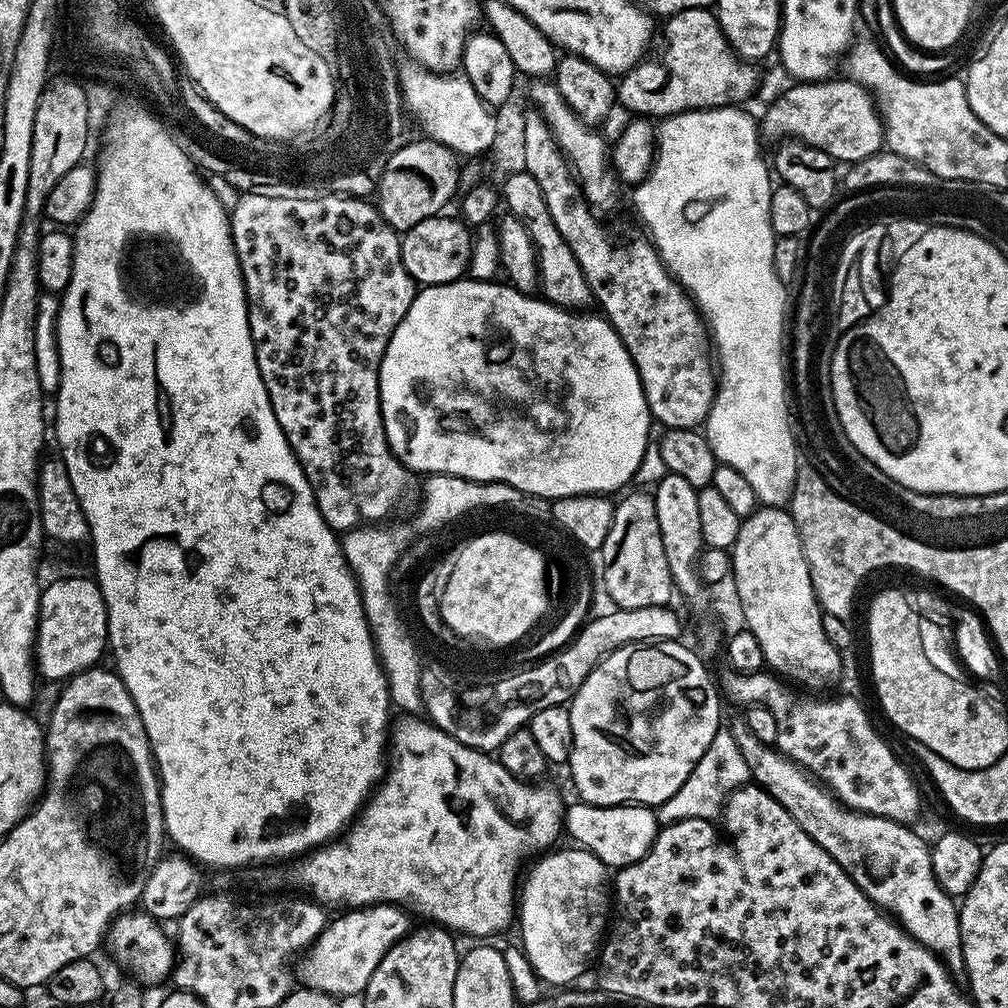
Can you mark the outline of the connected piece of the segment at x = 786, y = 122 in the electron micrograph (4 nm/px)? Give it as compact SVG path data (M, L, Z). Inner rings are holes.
M829 78L827 80L818 80L815 82L796 82L791 86L784 89L784 92L781 96L772 104L770 107L762 112L762 132L765 137L768 136L772 140L776 140L775 142L783 141L785 138L795 138L801 140L804 144L809 144L810 146L814 146L818 150L822 150L826 154L830 154L832 156L833 161L841 162L840 160L844 160L843 163L845 165L857 164L859 160L862 158L870 158L874 153L881 151L885 147L884 142L884 122L880 119L880 114L876 106L876 101L871 92L868 91L867 88L863 88L861 84L855 84L853 80L847 78L841 78L841 80L836 80L837 78ZM852 92L856 95L856 109L852 112Z

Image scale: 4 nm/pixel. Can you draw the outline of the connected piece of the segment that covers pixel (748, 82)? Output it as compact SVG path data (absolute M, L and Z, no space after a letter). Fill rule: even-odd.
M691 8L676 12L663 21L664 53L649 55L636 64L628 73L619 77L615 85L616 100L624 108L629 108L637 117L663 118L679 112L693 112L699 108L727 108L740 106L748 95L758 88L758 69L755 63L741 60L733 52L712 8Z

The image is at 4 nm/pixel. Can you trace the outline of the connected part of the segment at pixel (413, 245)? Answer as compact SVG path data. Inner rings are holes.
M448 215L431 216L403 233L400 257L417 285L448 284L451 280L461 279L465 275L474 236L463 219L455 220Z

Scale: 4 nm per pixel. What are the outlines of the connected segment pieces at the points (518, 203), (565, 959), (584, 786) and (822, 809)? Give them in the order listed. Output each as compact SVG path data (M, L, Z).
M526 171L510 172L504 182L504 192L502 188L502 198L506 200L509 215L518 218L525 227L532 245L536 248L536 265L540 271L539 291L543 299L557 304L559 308L569 310L584 310L593 303L592 291L582 274L582 266L578 266L578 258L558 233L558 228L554 225L554 220L550 217L549 207L546 206L542 198L542 190L539 189L532 175Z
M579 846L571 847L572 848L564 848L562 850L555 849L541 855L538 859L535 859L533 861L533 863L535 863L534 866L529 871L528 869L525 871L518 890L517 913L518 928L520 924L520 934L522 936L522 940L520 940L521 947L540 980L547 985L548 983L554 984L552 986L556 988L575 983L572 981L578 979L589 968L591 962L593 965L593 962L599 953L603 936L607 931L608 921L612 912L612 876L608 866L592 852L586 851Z
M653 640L647 644L624 644L621 648L615 648L608 653L592 669L586 682L582 682L582 686L570 701L568 713L570 714L570 726L574 730L570 769L572 768L572 780L576 783L576 792L580 795L577 797L583 803L598 806L610 806L611 804L659 806L678 791L682 782L686 782L686 778L690 778L690 770L694 770L698 758L702 758L702 754L706 754L706 746L710 746L710 742L714 742L714 734L722 727L722 720L720 720L721 693L718 691L717 685L716 688L712 685L712 676L708 673L707 666L703 664L705 661L695 651L693 652L680 640Z
M736 718L732 724L729 723L728 729L734 734L734 740L738 743L742 758L746 761L751 779L765 792L771 794L787 810L790 818L794 818L794 822L798 822L798 826L802 826L802 830L806 830L806 834L810 834L810 838L814 838L814 842L818 842L818 846L822 846L822 850L826 850L826 854L830 854L830 858L834 858L834 862L838 862L838 866L846 870L846 874L860 887L862 894L866 894L866 898L870 898L879 908L887 912L923 948L929 948L933 954L939 956L949 972L963 973L960 910L957 901L948 896L946 890L938 886L938 878L934 878L929 841L924 841L908 824L899 824L897 820L881 816L871 816L869 812L853 812L852 809L844 807L800 765L780 754L775 747L762 743L742 718Z

